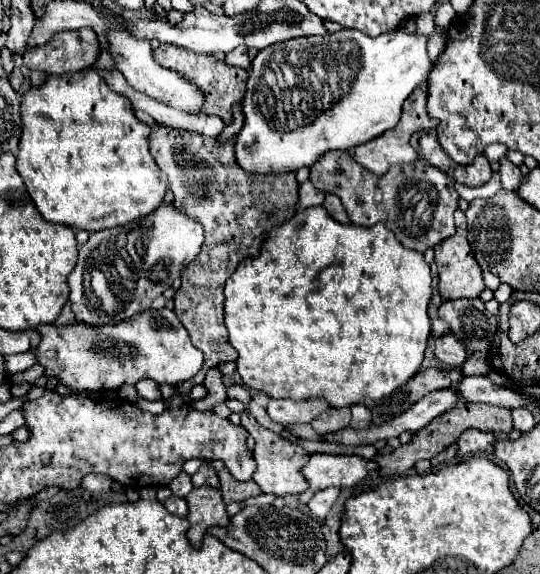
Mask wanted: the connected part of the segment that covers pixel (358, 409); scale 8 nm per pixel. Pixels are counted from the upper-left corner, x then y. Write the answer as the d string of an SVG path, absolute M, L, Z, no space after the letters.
M352 405L352 421L350 421L350 427L354 429L366 429L370 423L372 423L372 415L370 415L370 409L364 407L364 405Z

